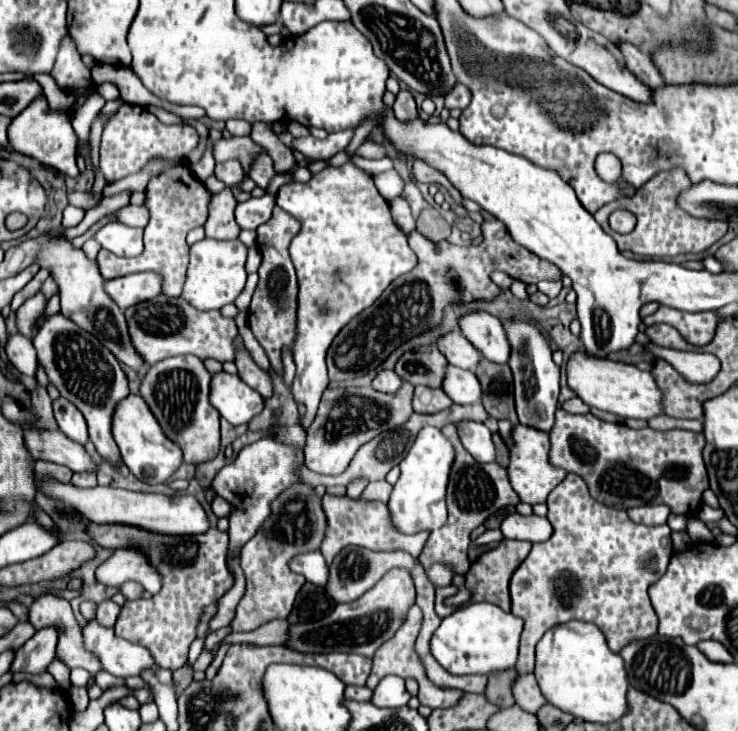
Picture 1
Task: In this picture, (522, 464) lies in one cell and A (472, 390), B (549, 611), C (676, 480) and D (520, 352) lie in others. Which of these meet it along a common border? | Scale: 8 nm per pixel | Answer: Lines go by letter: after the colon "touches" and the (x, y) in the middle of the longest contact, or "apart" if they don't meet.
A: apart
B: touches (555, 487)
C: touches (548, 457)
D: touches (533, 427)

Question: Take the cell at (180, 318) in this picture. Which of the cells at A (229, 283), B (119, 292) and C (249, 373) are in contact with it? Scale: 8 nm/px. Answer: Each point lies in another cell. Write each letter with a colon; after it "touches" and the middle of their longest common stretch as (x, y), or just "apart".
A: touches (195, 307)
B: touches (143, 301)
C: touches (234, 348)

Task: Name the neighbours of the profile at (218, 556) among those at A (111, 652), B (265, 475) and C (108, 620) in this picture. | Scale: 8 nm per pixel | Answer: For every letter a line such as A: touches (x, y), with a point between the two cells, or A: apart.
A: touches (144, 647)
B: touches (227, 547)
C: touches (117, 617)

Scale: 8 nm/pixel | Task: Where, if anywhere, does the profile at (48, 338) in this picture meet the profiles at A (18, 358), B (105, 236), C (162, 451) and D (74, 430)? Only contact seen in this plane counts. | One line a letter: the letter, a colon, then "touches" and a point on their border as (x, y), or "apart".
A: touches (34, 349)
B: apart
C: touches (110, 428)
D: touches (80, 413)

